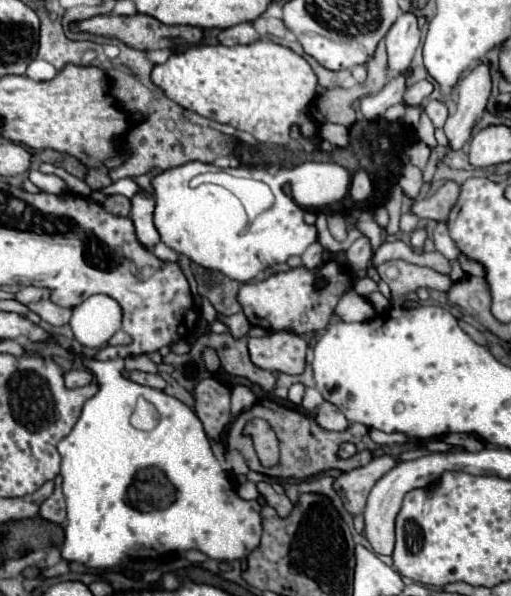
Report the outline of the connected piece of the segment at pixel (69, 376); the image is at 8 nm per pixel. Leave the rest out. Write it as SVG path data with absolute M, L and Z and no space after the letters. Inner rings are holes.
M73 369L69 373L65 373L65 387L67 389L75 389L75 387L83 387L87 383L91 383L93 375L85 369Z

